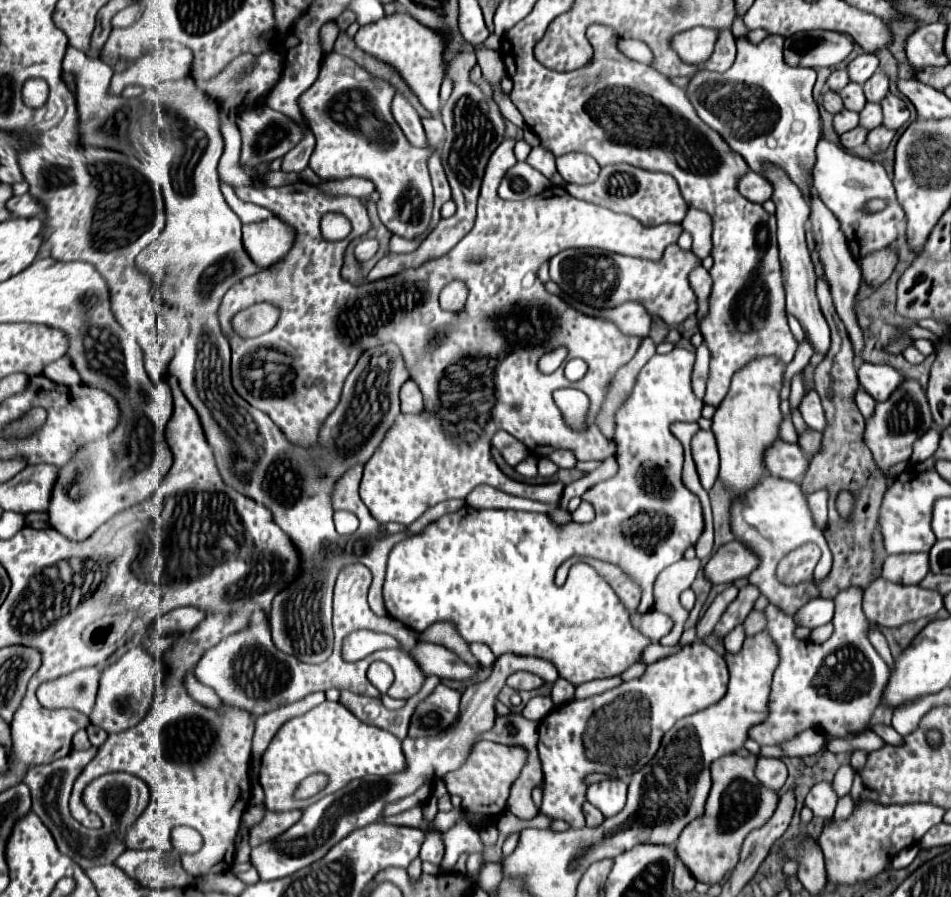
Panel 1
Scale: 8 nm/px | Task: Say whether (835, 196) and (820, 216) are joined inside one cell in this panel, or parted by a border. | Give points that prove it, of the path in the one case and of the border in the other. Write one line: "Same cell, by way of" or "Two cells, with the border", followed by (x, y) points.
Two cells, with the border (815, 195), (819, 196), (824, 206), (827, 206), (829, 211), (839, 220), (841, 231), (845, 234), (847, 245), (849, 246), (849, 251), (858, 260)

